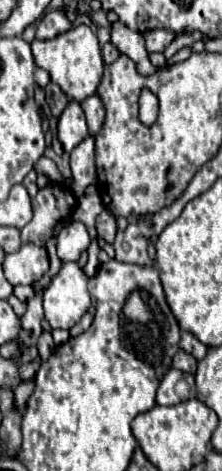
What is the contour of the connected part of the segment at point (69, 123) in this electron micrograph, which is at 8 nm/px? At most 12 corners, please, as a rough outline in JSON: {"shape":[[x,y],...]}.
{"shape":[[71,101],[61,113],[57,137],[65,153],[79,145],[89,129],[83,109]]}

